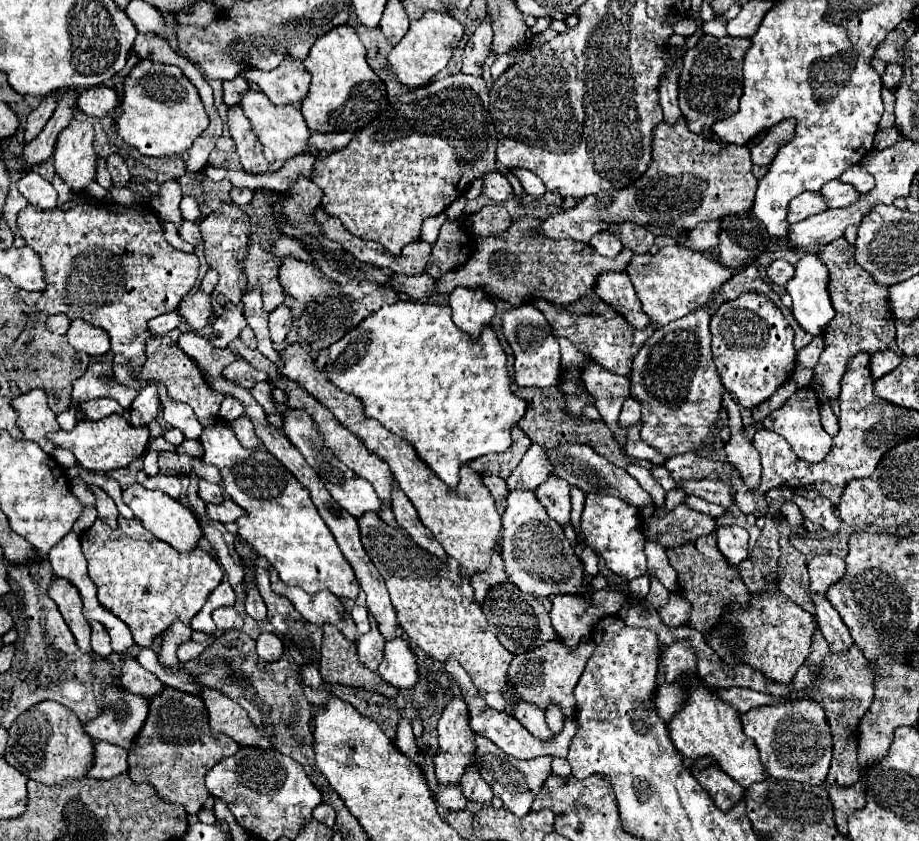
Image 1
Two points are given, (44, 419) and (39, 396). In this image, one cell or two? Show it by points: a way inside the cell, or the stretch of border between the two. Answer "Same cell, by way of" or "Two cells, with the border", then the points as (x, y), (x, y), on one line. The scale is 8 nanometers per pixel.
Same cell, by way of (42, 408)

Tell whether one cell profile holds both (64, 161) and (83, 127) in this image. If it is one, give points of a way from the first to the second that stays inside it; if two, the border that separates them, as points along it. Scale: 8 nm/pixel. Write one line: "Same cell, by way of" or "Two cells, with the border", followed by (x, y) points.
Same cell, by way of (68, 144)

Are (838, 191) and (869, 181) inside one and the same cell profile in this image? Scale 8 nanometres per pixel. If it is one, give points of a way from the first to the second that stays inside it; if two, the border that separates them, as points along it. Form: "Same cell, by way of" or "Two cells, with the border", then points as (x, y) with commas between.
Two cells, with the border (840, 177), (840, 179), (842, 179), (843, 182), (850, 182), (853, 186), (855, 186), (855, 188), (860, 192), (860, 195), (862, 195)

